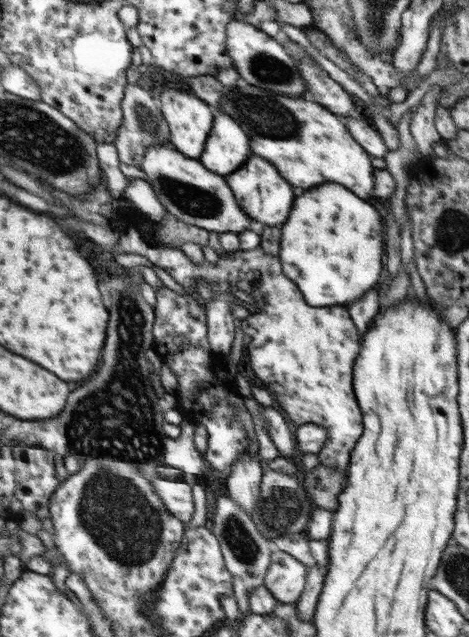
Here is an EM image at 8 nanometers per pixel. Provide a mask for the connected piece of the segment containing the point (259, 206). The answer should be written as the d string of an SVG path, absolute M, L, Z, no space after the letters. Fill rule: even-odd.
M252 155L250 163L242 165L232 174L225 176L225 179L232 188L233 194L240 201L240 206L244 209L245 214L256 223L274 227L288 219L288 213L290 213L292 201L294 201L294 191L288 185L288 181L282 179L282 175L276 171L276 167L272 163Z

